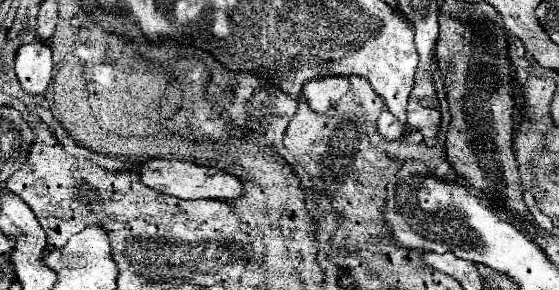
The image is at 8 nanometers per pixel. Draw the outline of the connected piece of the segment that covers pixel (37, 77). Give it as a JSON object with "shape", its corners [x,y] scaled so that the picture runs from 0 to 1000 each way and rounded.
{"shape":[[[61,138],[29,179],[29,269],[47,324],[79,324],[93,269],[93,179],[86,145]]]}

